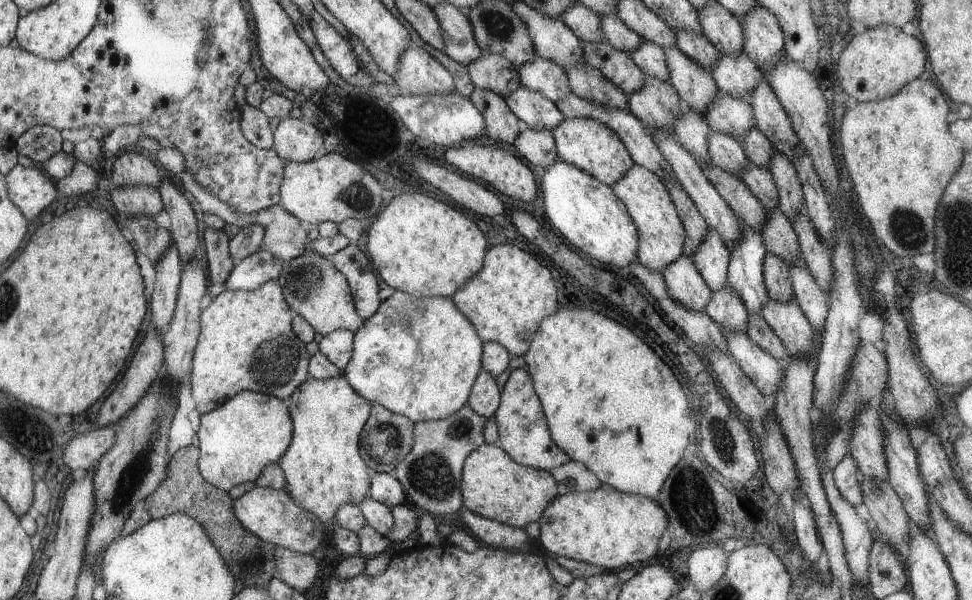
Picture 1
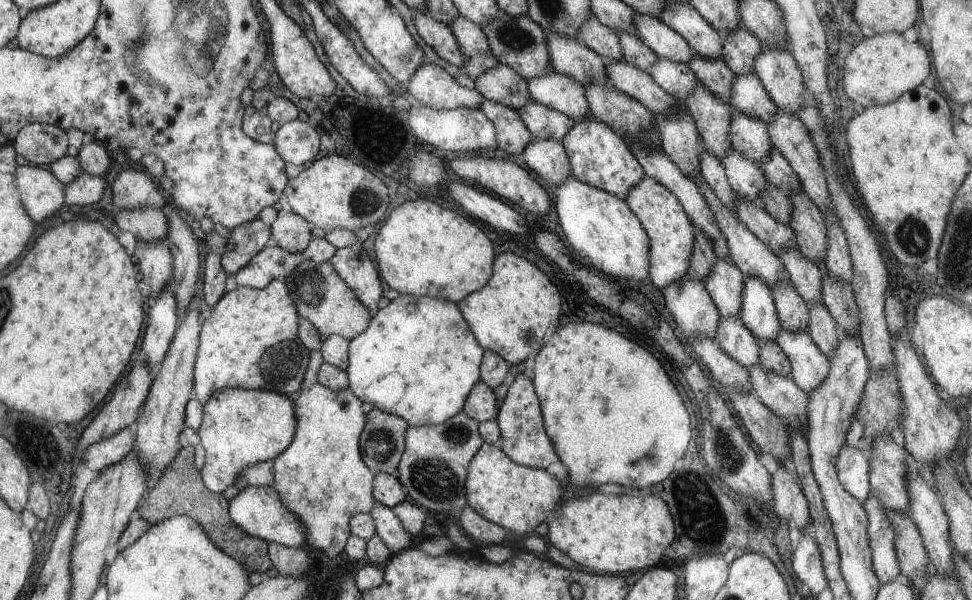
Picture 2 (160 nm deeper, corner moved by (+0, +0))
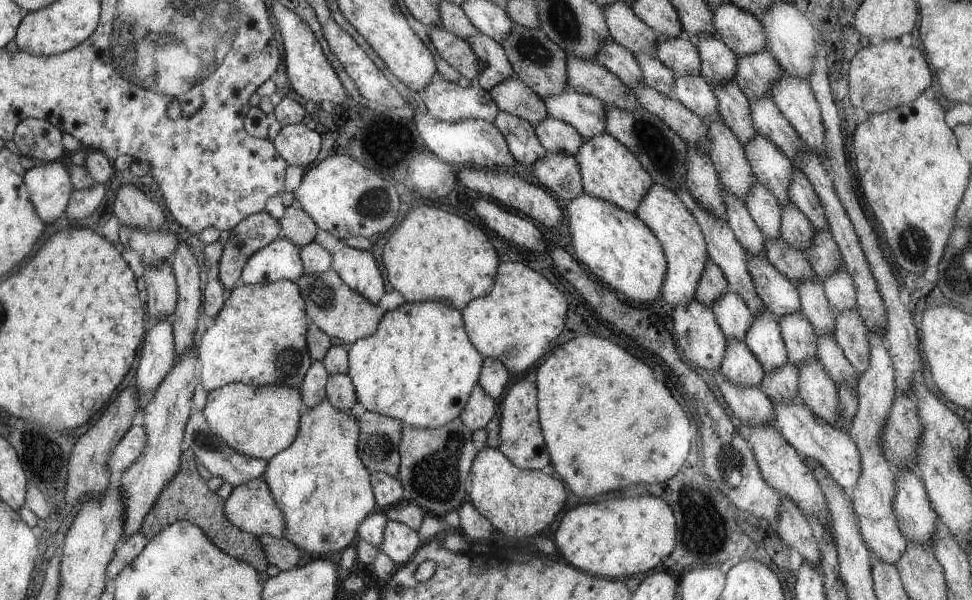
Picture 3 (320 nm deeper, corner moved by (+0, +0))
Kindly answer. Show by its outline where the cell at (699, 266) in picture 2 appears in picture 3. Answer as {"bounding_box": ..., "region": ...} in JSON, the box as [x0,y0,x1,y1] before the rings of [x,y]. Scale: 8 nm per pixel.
{"bounding_box":[695,260,728,308],"region":[[[709,260],[700,277],[695,292],[695,300],[702,306],[712,308],[713,304],[728,291],[728,283],[724,278],[724,273],[717,264]]]}

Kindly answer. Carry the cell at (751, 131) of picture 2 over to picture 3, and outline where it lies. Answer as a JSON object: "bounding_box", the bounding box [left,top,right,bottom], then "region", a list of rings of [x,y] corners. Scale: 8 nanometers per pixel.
{"bounding_box":[743,134,795,205],"region":[[[758,134],[743,149],[757,182],[767,187],[781,205],[790,202],[788,187],[795,171],[792,161]]]}

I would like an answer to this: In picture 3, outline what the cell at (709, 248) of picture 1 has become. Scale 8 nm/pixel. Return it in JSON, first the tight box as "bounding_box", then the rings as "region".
{"bounding_box":[711,291,755,343],"region":[[[728,291],[713,304],[711,309],[727,340],[744,343],[755,316],[742,298]]]}

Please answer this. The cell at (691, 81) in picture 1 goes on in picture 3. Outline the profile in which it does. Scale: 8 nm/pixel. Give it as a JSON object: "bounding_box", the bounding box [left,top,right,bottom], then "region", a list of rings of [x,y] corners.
{"bounding_box":[704,121,757,202],"region":[[[704,121],[707,124],[711,143],[706,146],[712,164],[715,166],[721,186],[727,193],[733,194],[744,202],[751,187],[757,184],[745,155],[743,144],[724,124],[718,121]]]}

